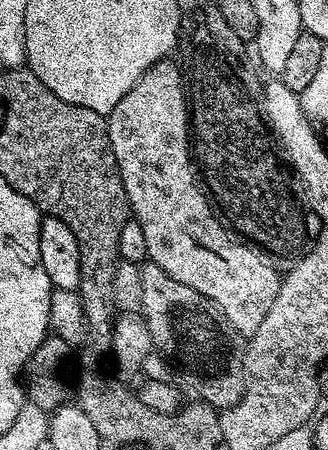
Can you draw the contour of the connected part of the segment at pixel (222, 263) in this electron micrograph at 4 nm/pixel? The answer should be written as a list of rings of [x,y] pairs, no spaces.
[[[166,57],[160,59],[155,65],[147,68],[143,73],[143,77],[139,77],[139,81],[135,81],[135,85],[125,94],[123,101],[119,101],[119,105],[115,105],[115,109],[109,112],[107,122],[109,124],[111,149],[115,153],[117,167],[121,171],[121,180],[123,181],[125,192],[129,198],[129,209],[132,218],[139,225],[143,225],[143,237],[147,240],[148,262],[159,265],[159,269],[163,269],[163,273],[175,277],[175,281],[180,281],[183,285],[188,285],[190,289],[195,289],[195,293],[203,293],[203,297],[207,297],[221,310],[223,317],[227,317],[227,321],[233,326],[233,330],[236,331],[238,335],[242,337],[252,337],[255,329],[259,329],[259,324],[263,322],[263,317],[267,317],[267,312],[271,310],[271,305],[275,305],[275,297],[281,288],[283,275],[280,270],[277,272],[277,267],[273,264],[276,262],[274,262],[268,254],[262,253],[256,246],[250,245],[246,240],[234,234],[223,222],[222,216],[215,213],[214,204],[211,202],[210,196],[207,194],[198,172],[195,170],[195,155],[191,150],[191,128],[189,126],[189,100],[186,96],[186,78],[182,68],[178,66],[177,63],[176,65],[173,64],[171,60],[172,58]]]

